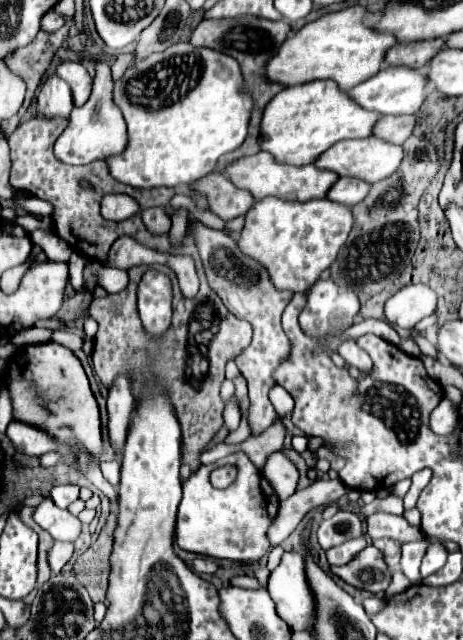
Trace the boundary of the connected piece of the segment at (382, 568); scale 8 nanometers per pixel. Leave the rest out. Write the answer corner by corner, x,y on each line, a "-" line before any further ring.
368,544
350,564
332,566
332,572
340,576
346,584
368,590
368,592
384,592
390,586
392,572
384,562
384,556
378,548

